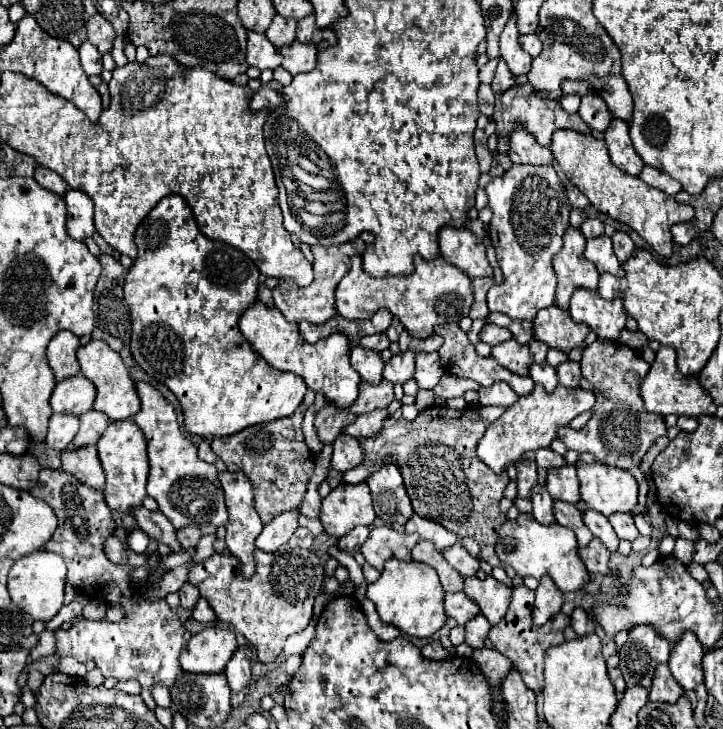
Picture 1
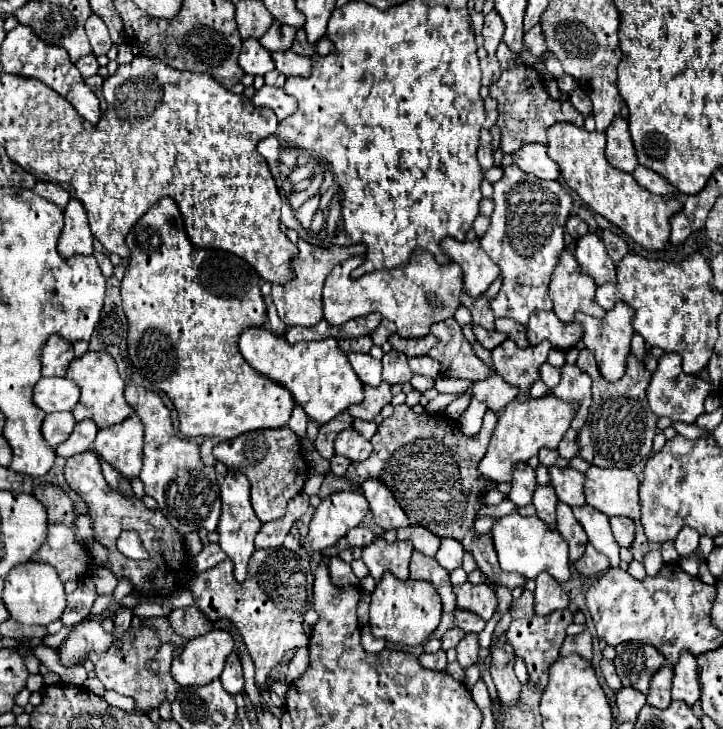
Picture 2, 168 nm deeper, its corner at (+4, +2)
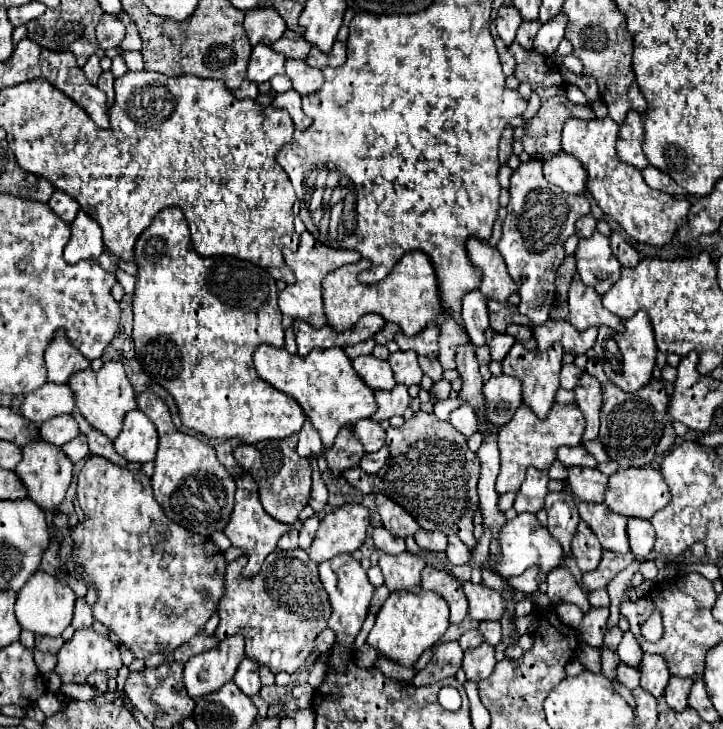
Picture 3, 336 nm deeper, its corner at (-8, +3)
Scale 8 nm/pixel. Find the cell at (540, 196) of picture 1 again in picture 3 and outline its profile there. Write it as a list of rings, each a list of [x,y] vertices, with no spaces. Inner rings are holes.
[[[530,159],[522,163],[510,179],[508,217],[504,219],[504,233],[498,243],[510,277],[518,285],[520,313],[530,317],[534,325],[548,321],[548,313],[556,303],[556,271],[564,261],[564,243],[574,235],[574,223],[590,213],[590,203],[584,195],[564,195],[560,187],[552,187],[542,175],[542,163]]]

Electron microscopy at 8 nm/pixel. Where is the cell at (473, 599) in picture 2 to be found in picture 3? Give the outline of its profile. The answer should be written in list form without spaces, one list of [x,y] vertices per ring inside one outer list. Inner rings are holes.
[[[464,583],[464,595],[468,599],[468,617],[474,621],[498,621],[504,615],[506,601],[500,593],[484,583]]]

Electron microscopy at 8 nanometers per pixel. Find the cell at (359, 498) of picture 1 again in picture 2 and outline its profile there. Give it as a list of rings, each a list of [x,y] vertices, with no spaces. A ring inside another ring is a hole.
[[[334,492],[320,502],[310,522],[310,532],[304,542],[310,550],[324,550],[334,546],[346,532],[358,526],[370,510],[362,492]]]

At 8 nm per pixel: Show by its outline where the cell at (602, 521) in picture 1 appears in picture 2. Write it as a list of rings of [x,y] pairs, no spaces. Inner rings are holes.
[[[584,504],[584,506],[576,506],[572,508],[574,510],[574,516],[576,520],[582,524],[584,532],[588,534],[588,542],[598,550],[602,552],[604,556],[608,556],[610,564],[612,566],[618,566],[620,558],[618,558],[618,544],[614,540],[614,534],[610,530],[610,522],[608,522],[608,516],[594,510],[592,506]]]

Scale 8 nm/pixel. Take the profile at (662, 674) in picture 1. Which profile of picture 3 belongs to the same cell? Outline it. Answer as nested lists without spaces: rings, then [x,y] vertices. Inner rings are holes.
[[[670,677],[670,683],[664,691],[664,701],[668,703],[670,709],[674,711],[684,711],[688,707],[688,693],[690,693],[690,687],[692,687],[692,679],[676,679],[676,677]]]

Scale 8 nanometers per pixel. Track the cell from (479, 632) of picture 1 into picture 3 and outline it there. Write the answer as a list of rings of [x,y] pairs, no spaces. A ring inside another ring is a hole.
[[[482,643],[480,647],[468,649],[468,651],[464,653],[462,669],[464,669],[468,681],[480,683],[480,681],[488,679],[488,677],[492,675],[492,671],[494,671],[494,665],[496,665],[494,647],[488,645],[488,643]]]

